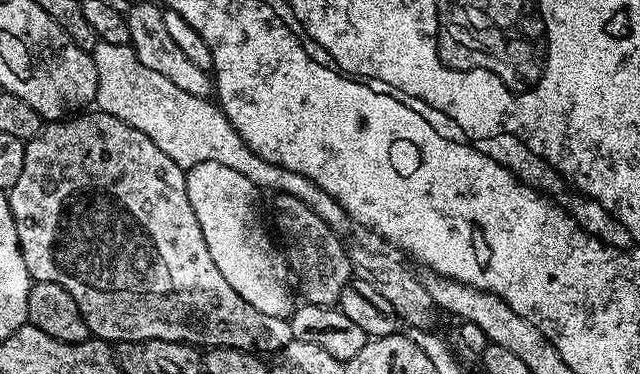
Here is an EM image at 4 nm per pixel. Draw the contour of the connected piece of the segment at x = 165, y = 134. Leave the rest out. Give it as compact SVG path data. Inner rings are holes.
M100 42L95 46L92 55L98 75L97 111L106 112L112 118L120 118L120 122L148 134L148 138L152 138L152 142L156 142L156 146L160 146L160 150L164 150L164 154L168 154L168 158L172 158L172 162L179 164L182 169L188 170L200 162L220 162L220 166L229 166L231 170L244 174L244 178L248 178L248 182L252 182L259 190L271 188L271 193L292 194L292 198L300 198L304 206L308 206L316 214L320 214L324 222L328 222L328 226L337 236L349 238L356 231L355 222L348 214L348 210L344 210L344 206L340 206L340 202L336 202L336 198L332 198L328 190L320 190L320 186L316 186L312 178L304 174L296 174L296 170L288 170L276 162L268 162L260 158L260 154L253 152L248 142L240 138L240 134L230 125L228 118L222 113L217 103L206 104L210 102L203 97L193 96L187 94L185 90L180 90L180 86L176 86L176 82L168 82L164 74L156 74L156 70L148 70L148 66L144 66L144 62L136 58L129 44Z

